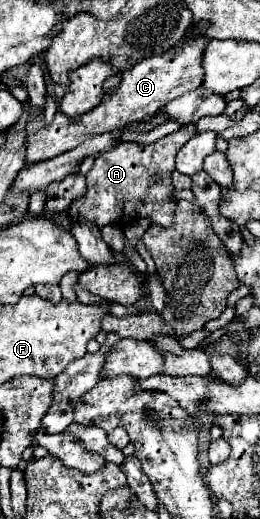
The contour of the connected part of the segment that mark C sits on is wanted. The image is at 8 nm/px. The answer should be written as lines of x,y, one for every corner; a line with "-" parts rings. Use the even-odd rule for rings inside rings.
200,36
194,40
186,40
184,44
180,44
178,50
168,50
166,54
140,60
130,72
122,74
122,82
116,88
102,94
98,106
94,106
90,112
84,112
82,116
66,118
64,114
56,112
50,126
44,126
36,132
26,132
26,164
36,164
38,160
50,160
58,154
64,154
94,134
122,128
128,122
146,120
154,112
158,112
166,102
198,88
202,84
200,60
206,44
208,38

